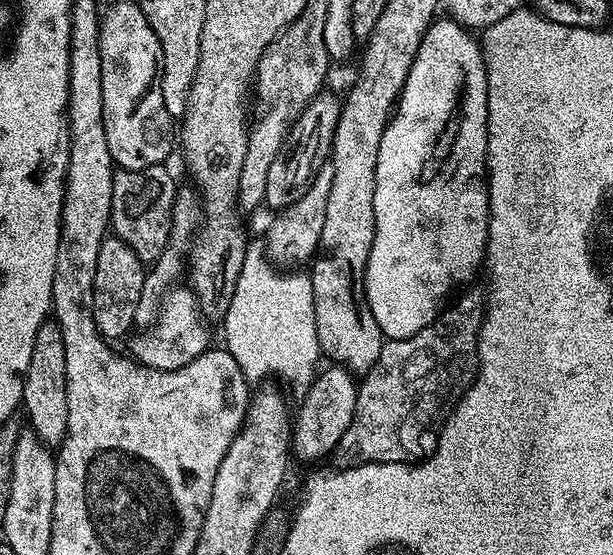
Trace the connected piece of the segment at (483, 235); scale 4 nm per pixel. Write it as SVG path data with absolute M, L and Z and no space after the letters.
M451 17L442 18L433 21L424 33L418 56L414 56L414 64L410 68L410 76L406 76L406 84L378 148L378 164L374 172L374 238L364 269L364 298L385 339L409 338L414 336L414 332L422 332L422 328L429 326L442 309L440 301L455 286L468 284L463 282L470 281L479 266L481 269L488 249L488 73L484 51L473 31Z

